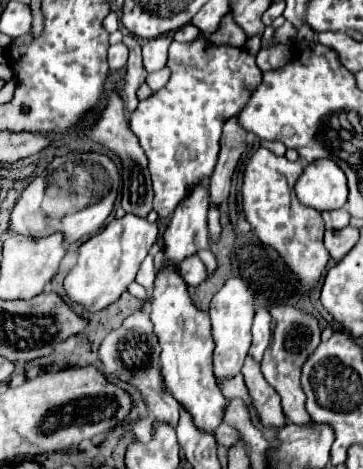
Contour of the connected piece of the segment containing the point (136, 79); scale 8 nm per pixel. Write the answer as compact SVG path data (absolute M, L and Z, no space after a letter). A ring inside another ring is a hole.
M125 35L123 43L129 47L129 63L127 63L127 73L125 73L125 103L129 111L135 111L139 99L137 99L137 89L141 83L147 79L147 71L141 63L141 45L133 35Z

